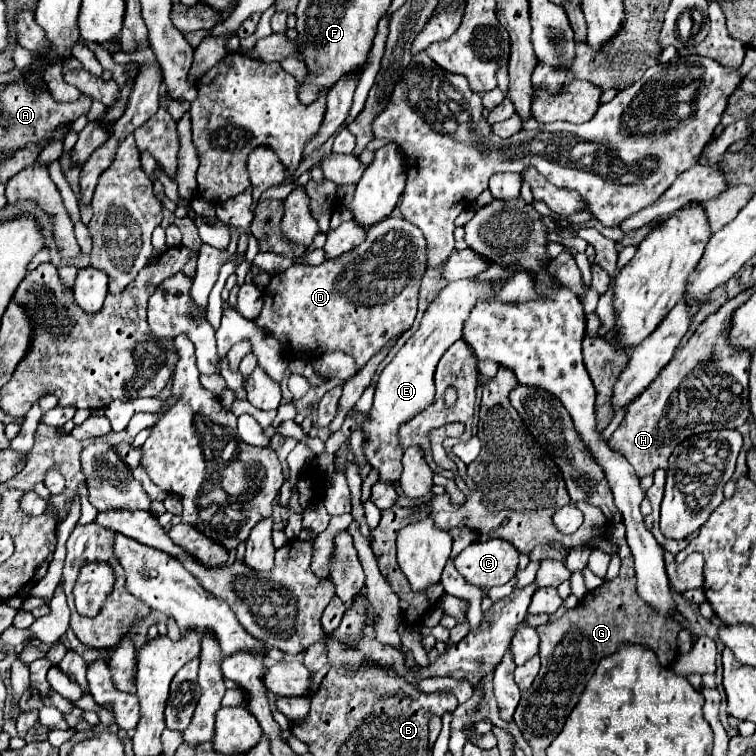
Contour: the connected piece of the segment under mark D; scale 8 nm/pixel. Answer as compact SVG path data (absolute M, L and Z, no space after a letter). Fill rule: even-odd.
M385 218L377 224L373 224L369 230L367 230L367 240L359 246L355 246L351 252L345 252L341 254L339 258L333 258L333 260L325 260L321 266L309 266L309 264L293 264L291 268L287 268L285 272L279 272L271 278L269 286L263 290L263 310L261 314L253 320L255 328L263 330L265 334L273 336L281 346L283 350L291 356L291 358L299 358L299 360L313 360L321 354L331 354L331 352L345 352L347 356L351 356L357 364L357 368L361 370L389 340L397 340L403 332L407 332L415 320L415 314L417 314L417 294L419 294L419 286L421 286L421 278L425 274L425 238L421 234L421 230L417 226L413 226L411 222L403 220L403 218Z

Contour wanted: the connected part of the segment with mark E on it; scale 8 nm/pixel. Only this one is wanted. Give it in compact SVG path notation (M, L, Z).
M519 270L517 274L513 274L509 280L497 284L499 288L495 290L493 280L477 280L477 278L465 278L465 280L455 280L449 282L439 294L437 298L427 306L427 312L423 314L421 326L419 330L403 344L403 348L397 352L397 356L383 368L379 382L377 382L377 390L375 390L375 402L373 408L369 410L369 420L365 424L365 434L367 434L367 444L365 444L365 456L371 462L373 468L379 470L379 480L381 482L389 482L389 480L399 480L401 472L403 472L403 452L401 446L397 442L397 428L405 422L411 420L411 416L415 416L417 412L421 412L421 408L429 406L433 402L433 394L435 394L435 386L433 386L433 374L435 374L435 366L441 360L441 356L445 354L445 350L463 336L463 324L469 318L469 312L475 308L477 302L501 302L501 304L525 304L531 300L539 300L541 294L537 290L537 280L533 278L533 274L529 270Z

